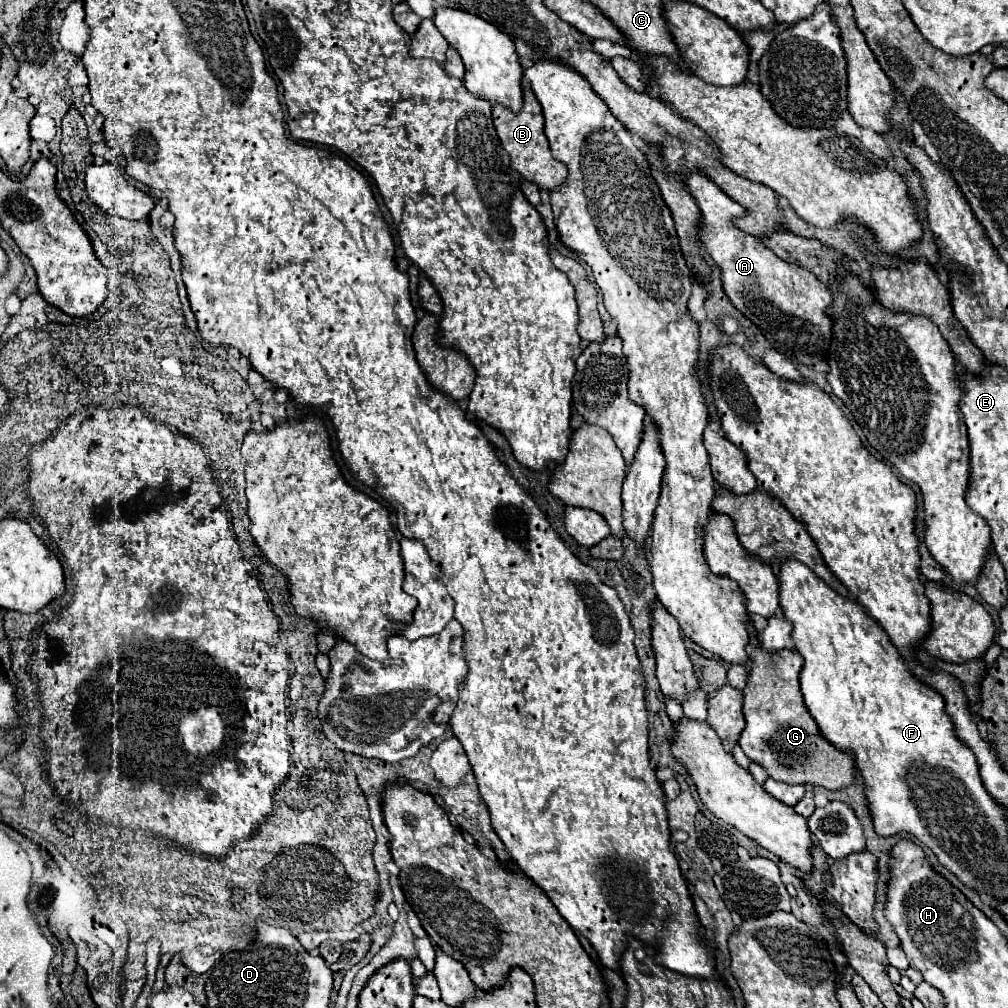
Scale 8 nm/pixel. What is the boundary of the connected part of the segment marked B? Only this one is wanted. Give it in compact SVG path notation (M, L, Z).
M530 88L524 90L524 106L520 114L508 112L504 106L494 104L492 106L492 116L494 116L494 126L498 132L498 138L504 146L504 150L510 154L512 168L516 168L526 180L536 184L544 192L556 190L560 184L566 182L566 166L558 160L552 158L548 140L544 136L544 116L542 116L542 106L538 106L538 100Z

